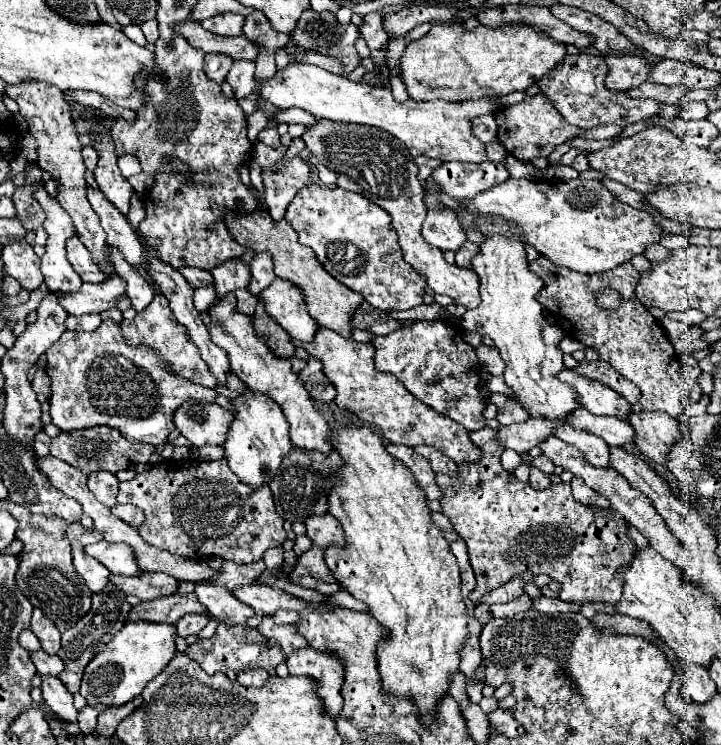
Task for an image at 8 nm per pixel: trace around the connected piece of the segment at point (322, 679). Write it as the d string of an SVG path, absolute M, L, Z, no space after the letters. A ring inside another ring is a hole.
M302 647L288 655L290 675L308 675L320 683L318 695L324 703L324 709L332 719L338 719L342 709L340 687L344 681L344 665L332 653L320 653L312 647Z

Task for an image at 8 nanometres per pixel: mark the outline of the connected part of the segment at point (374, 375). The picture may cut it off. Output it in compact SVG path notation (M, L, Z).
M320 327L312 343L298 343L292 341L296 347L304 347L310 355L322 361L324 375L332 381L336 387L336 405L342 409L348 409L358 419L374 425L380 429L380 433L396 445L432 445L444 455L452 457L456 463L464 461L476 461L482 457L482 451L470 441L468 429L460 427L456 421L448 419L446 415L436 413L428 405L420 403L414 395L408 393L408 389L392 375L392 373L380 373L374 367L374 347L372 343L358 343L352 339L346 339L338 335L332 329Z

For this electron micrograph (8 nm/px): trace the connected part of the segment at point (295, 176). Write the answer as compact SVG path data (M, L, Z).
M260 141L252 147L252 157L262 167L264 203L272 219L282 219L296 191L310 181L310 165L300 157L284 161L286 149L284 145L274 149Z

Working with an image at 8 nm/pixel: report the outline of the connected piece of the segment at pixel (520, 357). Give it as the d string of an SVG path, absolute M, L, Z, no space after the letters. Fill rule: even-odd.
M500 233L484 235L478 255L472 257L472 269L480 279L480 305L464 313L462 327L488 335L496 343L496 349L506 361L506 385L516 393L530 417L570 415L580 403L576 401L572 387L554 377L564 369L562 351L558 349L564 331L554 329L544 319L542 305L534 299L542 289L542 279L530 271L522 239Z

